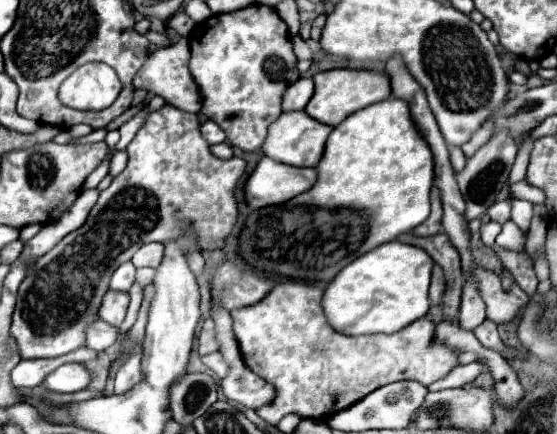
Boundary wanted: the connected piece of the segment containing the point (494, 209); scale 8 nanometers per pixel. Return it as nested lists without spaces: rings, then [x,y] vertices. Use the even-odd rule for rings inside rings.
[[[510,200],[496,202],[494,206],[490,206],[488,216],[490,216],[494,222],[508,222],[508,220],[510,220]]]

